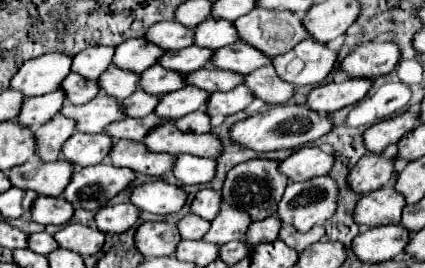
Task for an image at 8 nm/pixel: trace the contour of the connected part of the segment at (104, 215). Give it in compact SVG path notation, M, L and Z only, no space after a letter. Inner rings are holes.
M116 204L116 206L106 206L96 214L96 228L102 230L104 234L116 234L116 232L126 232L138 222L140 210L132 204Z

